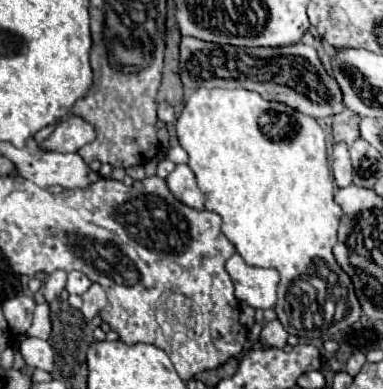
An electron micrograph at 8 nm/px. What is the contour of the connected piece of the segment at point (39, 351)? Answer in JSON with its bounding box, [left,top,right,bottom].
[19,338,53,372]

